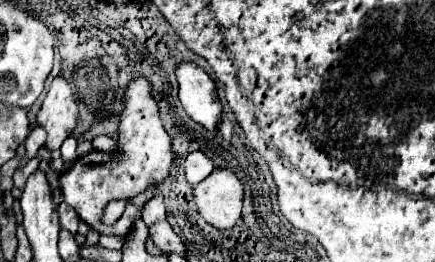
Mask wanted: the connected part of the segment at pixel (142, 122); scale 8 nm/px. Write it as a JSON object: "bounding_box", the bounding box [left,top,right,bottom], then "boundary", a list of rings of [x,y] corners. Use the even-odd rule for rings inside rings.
{"bounding_box":[61,79,173,237],"boundary":[[[133,79],[127,89],[125,97],[125,111],[119,119],[119,139],[117,139],[117,153],[101,153],[91,151],[85,157],[79,157],[73,167],[61,175],[61,191],[65,195],[65,201],[77,211],[79,219],[85,221],[89,227],[103,235],[117,235],[127,237],[131,233],[131,227],[135,219],[141,217],[143,209],[127,203],[121,219],[115,225],[103,225],[101,217],[105,211],[105,205],[113,199],[125,199],[131,201],[137,193],[141,193],[147,185],[161,183],[169,167],[173,163],[173,151],[171,151],[171,139],[167,131],[163,129],[163,123],[159,119],[159,109],[155,99],[151,97],[151,85],[147,79]],[[111,161],[111,169],[105,169],[105,163]]]}

